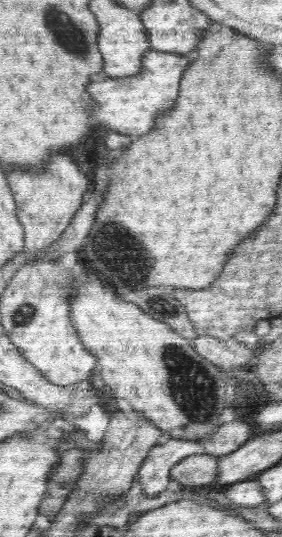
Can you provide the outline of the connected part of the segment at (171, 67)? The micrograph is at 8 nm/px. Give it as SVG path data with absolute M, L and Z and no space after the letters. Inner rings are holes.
M150 49L141 59L140 74L89 83L87 93L95 103L89 113L92 121L102 123L109 131L131 137L147 134L155 127L155 119L175 106L180 78L188 69L189 61L196 56L195 49L187 54L164 53Z

